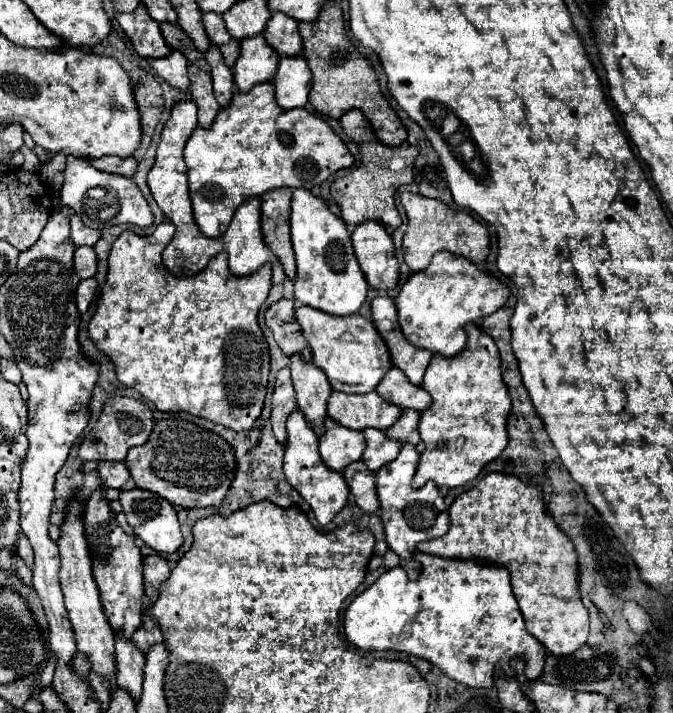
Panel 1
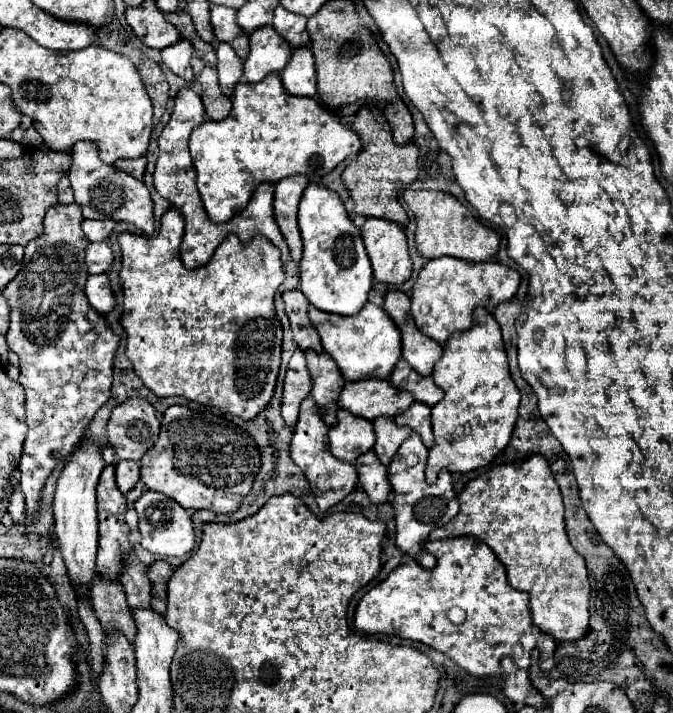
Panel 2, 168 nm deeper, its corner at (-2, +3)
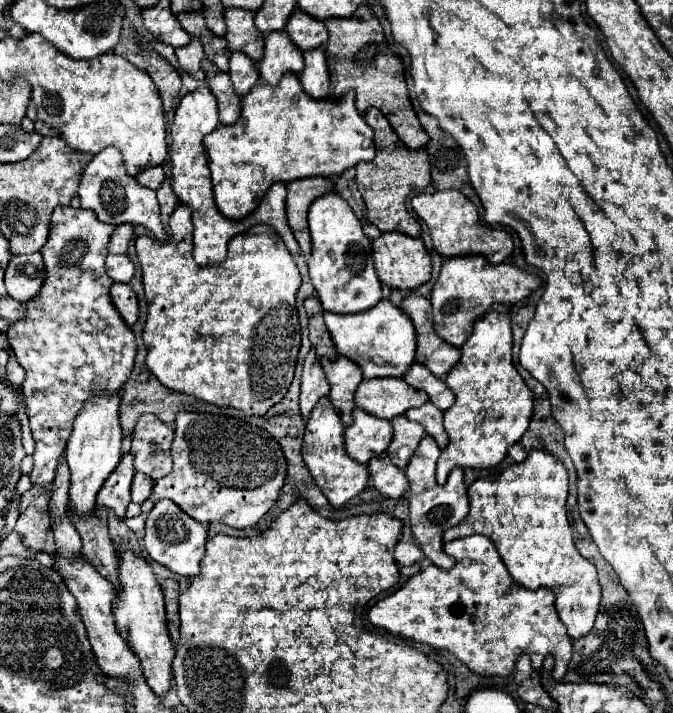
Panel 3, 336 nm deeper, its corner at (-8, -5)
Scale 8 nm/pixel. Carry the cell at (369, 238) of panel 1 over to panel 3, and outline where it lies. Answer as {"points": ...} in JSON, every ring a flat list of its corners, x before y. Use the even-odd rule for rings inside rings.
{"points":[[391,231,373,239,373,261,381,283,391,289,413,291,423,283,427,283,431,277,431,259,423,241,419,237,409,237,405,233]]}

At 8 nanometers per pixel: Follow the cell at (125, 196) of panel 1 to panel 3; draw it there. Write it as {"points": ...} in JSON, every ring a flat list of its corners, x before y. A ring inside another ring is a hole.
{"points":[[107,147,101,153,93,155,89,165,83,171,83,179,79,185,79,199,83,209,91,209,97,213,97,219,109,225,121,225,121,223,133,223,149,229,159,241,167,239,167,233,159,219,159,205,155,199,155,191,141,187,135,177,127,175,121,165,121,155,115,151,115,147]]}

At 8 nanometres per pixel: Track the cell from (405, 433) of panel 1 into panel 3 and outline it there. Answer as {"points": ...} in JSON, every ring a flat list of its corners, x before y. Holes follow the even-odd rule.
{"points":[[425,403,425,405,417,407,417,409,409,409,405,413,405,417,409,421,415,421,415,423,423,425,425,427,425,433,431,435,441,449,447,447,449,437,447,437,445,429,443,429,443,413,433,403]]}

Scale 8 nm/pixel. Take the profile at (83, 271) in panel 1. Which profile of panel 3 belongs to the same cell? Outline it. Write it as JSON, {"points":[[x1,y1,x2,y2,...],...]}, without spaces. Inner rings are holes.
{"points":[[107,255,105,259,107,275,117,283,129,283,135,275,135,265,125,255]]}

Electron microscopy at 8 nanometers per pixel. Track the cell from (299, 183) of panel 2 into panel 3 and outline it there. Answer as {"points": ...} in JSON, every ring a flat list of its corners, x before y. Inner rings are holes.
{"points":[[325,177,297,179,295,183,287,183,287,221,305,257,311,253,311,237,307,227,309,205,331,189,333,181]]}

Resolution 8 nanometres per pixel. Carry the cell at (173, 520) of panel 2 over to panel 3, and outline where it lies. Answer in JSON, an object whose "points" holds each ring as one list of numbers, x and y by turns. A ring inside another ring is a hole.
{"points":[[161,499,155,503,151,513,147,515,145,523,145,549,149,557,173,573,193,577,199,573,199,563,205,555,205,541,207,541,207,527,199,521,191,519,187,513,183,513,175,503,169,499]]}

